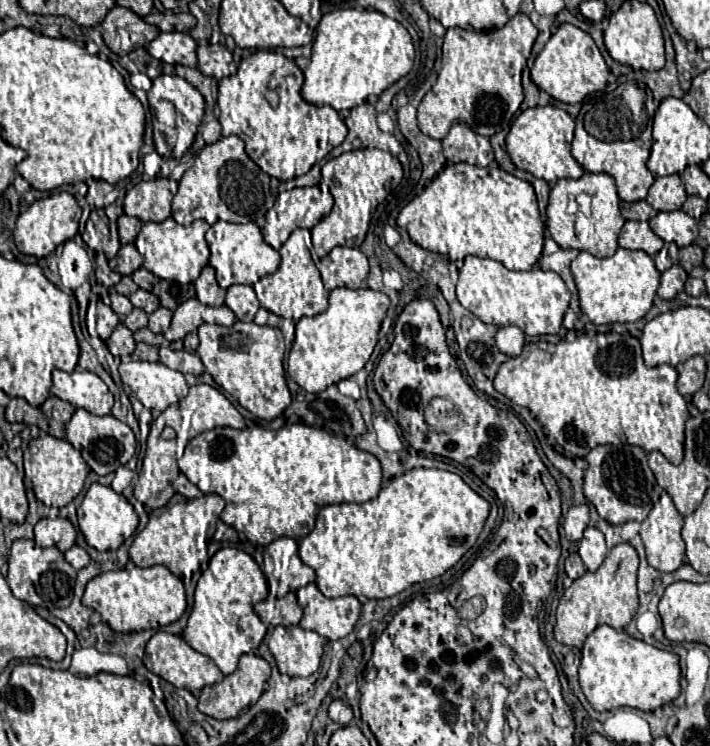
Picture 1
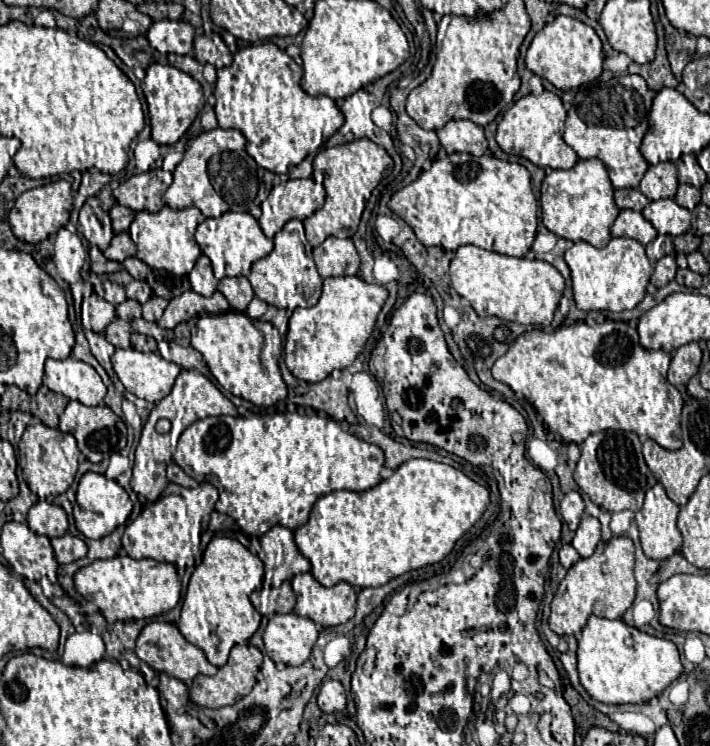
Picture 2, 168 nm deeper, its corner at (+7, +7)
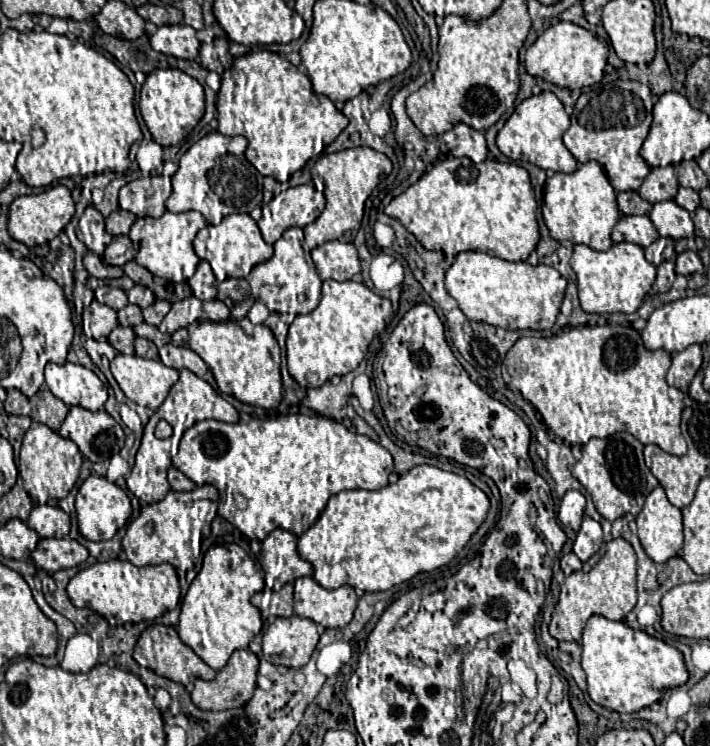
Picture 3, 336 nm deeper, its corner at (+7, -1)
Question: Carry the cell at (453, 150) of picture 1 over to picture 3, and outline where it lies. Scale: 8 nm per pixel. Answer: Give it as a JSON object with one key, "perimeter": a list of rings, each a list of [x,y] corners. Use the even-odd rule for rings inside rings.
{"perimeter":[[[456,123],[450,131],[440,135],[440,151],[448,157],[468,157],[474,163],[484,161],[488,155],[484,133],[464,123]]]}

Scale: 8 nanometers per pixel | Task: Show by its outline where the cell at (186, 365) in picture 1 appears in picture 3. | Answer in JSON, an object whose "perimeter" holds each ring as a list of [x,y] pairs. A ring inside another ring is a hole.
{"perimeter":[[[168,343],[159,349],[159,359],[167,367],[178,369],[178,371],[190,369],[198,377],[202,377],[208,371],[206,363],[190,347],[176,347],[176,345]]]}

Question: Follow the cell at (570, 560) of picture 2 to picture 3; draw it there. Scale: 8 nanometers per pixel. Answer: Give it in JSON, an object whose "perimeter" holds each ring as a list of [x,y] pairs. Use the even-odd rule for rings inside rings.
{"perimeter":[[[566,553],[566,555],[562,555],[560,565],[562,565],[562,571],[564,571],[566,575],[570,575],[570,573],[582,569],[582,561],[580,561],[574,553]]]}

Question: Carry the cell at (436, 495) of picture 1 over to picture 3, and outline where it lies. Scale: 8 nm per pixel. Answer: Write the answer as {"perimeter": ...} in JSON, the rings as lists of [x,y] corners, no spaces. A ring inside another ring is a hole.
{"perimeter":[[[418,465],[406,475],[400,475],[396,483],[390,483],[378,491],[352,489],[334,495],[318,521],[300,535],[298,553],[302,559],[312,563],[314,579],[324,589],[352,585],[360,591],[386,591],[422,571],[448,565],[484,523],[488,509],[490,501],[486,493],[472,485],[464,475],[448,473],[432,465]]]}

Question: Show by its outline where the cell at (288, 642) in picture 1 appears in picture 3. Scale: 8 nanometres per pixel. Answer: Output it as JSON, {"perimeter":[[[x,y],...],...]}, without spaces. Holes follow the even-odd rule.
{"perimeter":[[[292,615],[288,619],[276,617],[264,633],[262,653],[274,665],[290,669],[304,667],[318,643],[318,629],[312,619]]]}

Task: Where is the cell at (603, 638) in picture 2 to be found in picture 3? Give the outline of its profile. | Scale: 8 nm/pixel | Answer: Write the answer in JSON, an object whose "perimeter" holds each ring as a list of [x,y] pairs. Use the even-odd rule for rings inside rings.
{"perimeter":[[[592,615],[582,633],[582,667],[588,677],[588,693],[592,701],[618,713],[634,713],[662,699],[664,691],[680,687],[688,681],[688,669],[682,653],[636,631],[622,621],[610,621],[602,615]]]}

